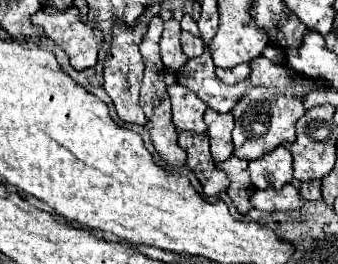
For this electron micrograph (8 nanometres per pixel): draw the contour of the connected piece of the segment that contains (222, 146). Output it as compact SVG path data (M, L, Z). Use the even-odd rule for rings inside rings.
M208 109L204 113L204 123L208 125L212 161L218 165L218 163L230 159L230 155L234 151L234 145L232 145L234 117L232 117L232 113L214 113L214 109Z

